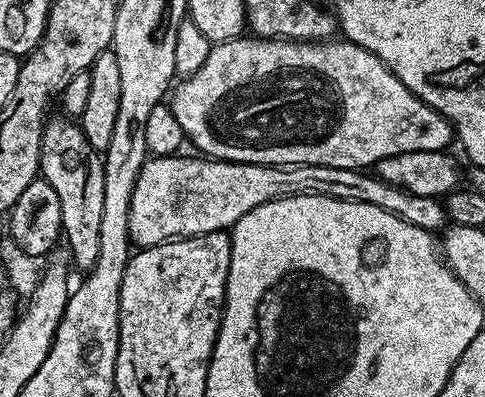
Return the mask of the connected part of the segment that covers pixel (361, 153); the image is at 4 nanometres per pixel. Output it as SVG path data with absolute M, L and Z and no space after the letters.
M239 38L229 40L223 44L215 44L210 49L208 58L204 60L204 66L196 70L196 74L185 77L178 89L175 87L172 98L169 101L170 108L180 121L186 140L194 143L199 148L197 151L203 157L215 160L231 160L233 164L315 164L316 166L340 166L341 168L369 169L377 166L384 158L392 158L392 154L412 154L412 150L432 150L441 152L449 149L455 139L454 127L432 106L422 102L396 74L388 70L376 54L364 50L359 44L352 44L345 38L335 39L333 42L311 42L308 40L267 40L265 38Z

